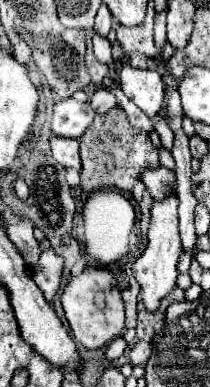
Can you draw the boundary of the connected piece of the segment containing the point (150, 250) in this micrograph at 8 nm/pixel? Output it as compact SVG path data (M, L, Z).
M170 195L164 201L154 203L152 221L148 227L148 247L132 265L134 279L140 285L140 301L150 313L158 311L160 301L168 293L172 293L172 289L176 287L180 253L182 253L182 243L180 243L180 235L178 235L178 199L176 199L176 195Z

